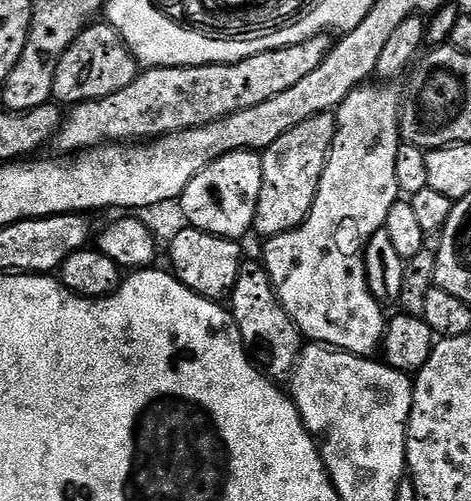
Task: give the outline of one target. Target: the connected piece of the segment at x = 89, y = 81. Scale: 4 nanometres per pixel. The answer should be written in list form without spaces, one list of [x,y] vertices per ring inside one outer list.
[[[93,22],[70,42],[66,54],[56,64],[52,82],[52,100],[64,106],[85,104],[118,94],[138,74],[138,61],[124,45],[124,39],[107,22]]]

